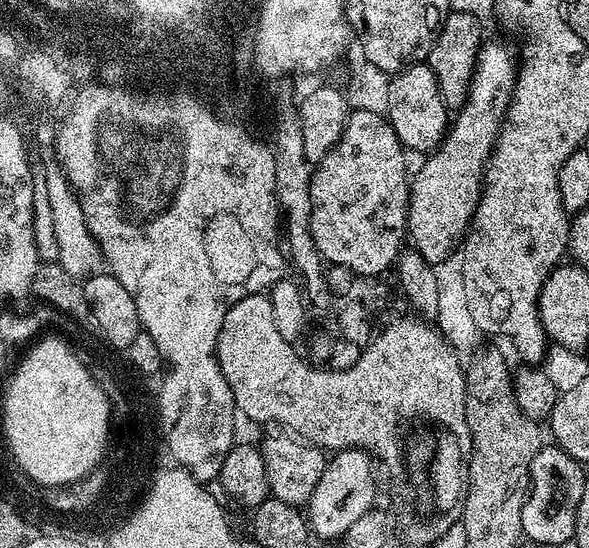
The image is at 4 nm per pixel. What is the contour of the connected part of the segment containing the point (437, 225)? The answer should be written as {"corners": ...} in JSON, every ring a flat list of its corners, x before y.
{"corners":[[482,43,469,85,469,97,456,109,441,145,422,159,425,161,417,173,412,173,407,236,428,264,436,266,454,255,459,241,466,235,467,218,472,217,481,201,485,164,501,131,516,73,515,60,513,64,512,56,503,45]]}

